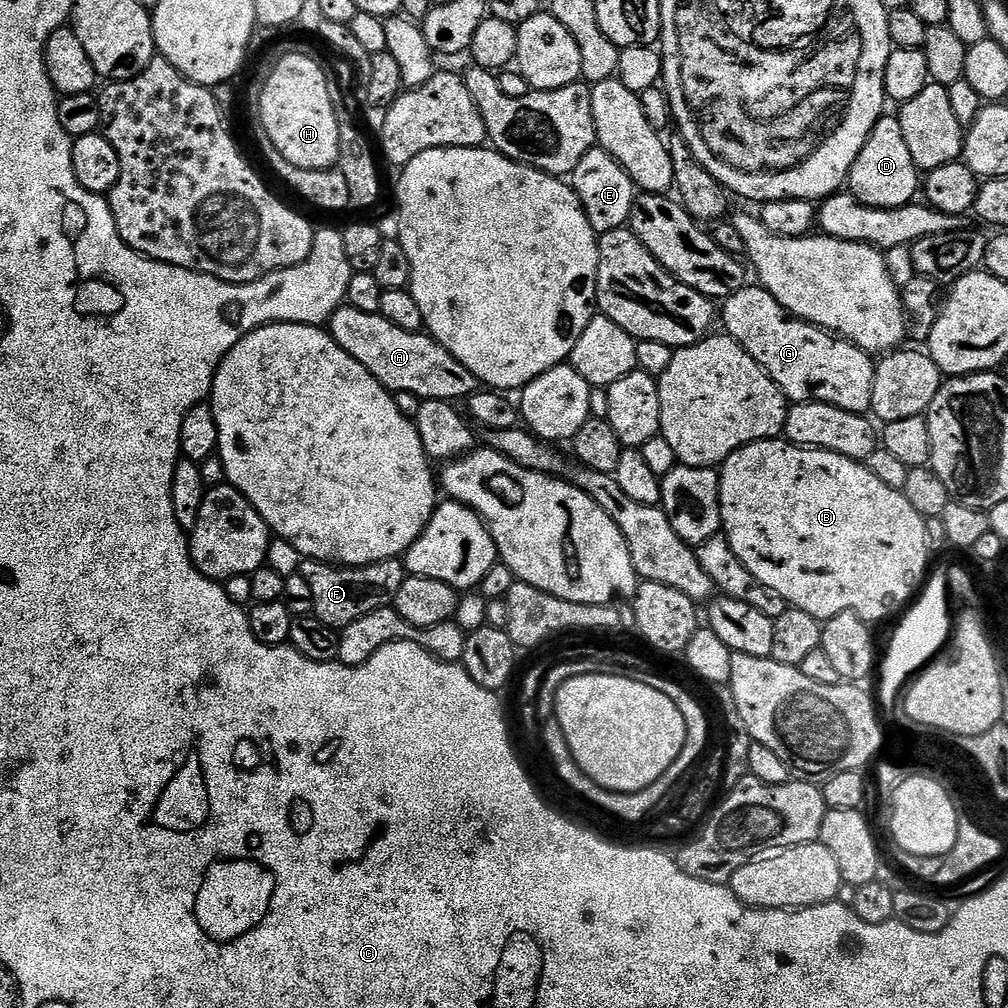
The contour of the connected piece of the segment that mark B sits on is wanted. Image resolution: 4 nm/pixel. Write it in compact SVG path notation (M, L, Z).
M787 439L759 440L756 444L747 444L739 448L730 458L725 460L720 473L720 523L722 535L730 542L730 550L738 554L742 566L750 572L763 588L776 593L783 598L785 605L791 606L795 611L805 612L813 616L815 620L827 622L833 620L843 612L857 612L857 614L869 622L884 620L899 613L905 606L913 603L914 597L921 591L928 568L928 520L910 506L910 502L904 497L903 491L883 484L863 463L848 460L839 456L837 452L823 452L820 448L797 448L795 444L788 443Z

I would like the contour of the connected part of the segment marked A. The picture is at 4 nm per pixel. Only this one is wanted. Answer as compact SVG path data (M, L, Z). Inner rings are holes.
M342 306L332 316L330 335L338 346L342 346L342 350L346 350L346 354L350 354L350 358L357 360L383 388L387 388L393 394L405 392L416 395L421 401L461 402L460 400L466 399L475 388L478 388L476 376L470 374L470 370L466 370L466 366L462 366L462 362L455 360L438 341L427 334L398 330L398 326L394 326L384 316L362 314L362 310L354 310L351 306Z

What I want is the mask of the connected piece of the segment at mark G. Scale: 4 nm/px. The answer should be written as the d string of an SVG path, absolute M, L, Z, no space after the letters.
M762 286L744 287L722 304L723 331L763 366L764 372L789 401L829 404L847 412L867 413L872 406L876 364L864 349L817 328L786 311Z

